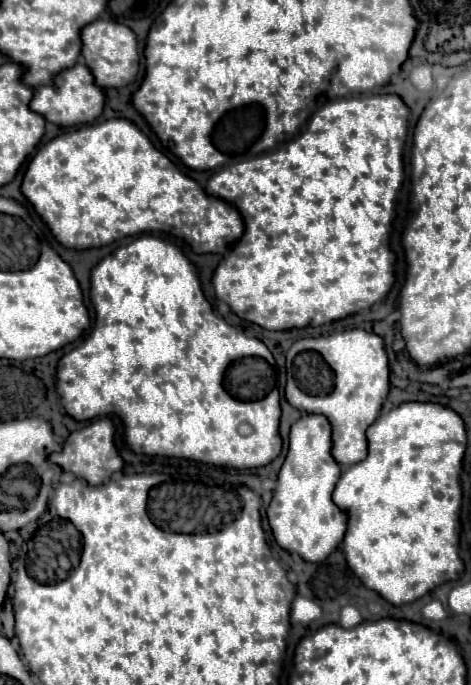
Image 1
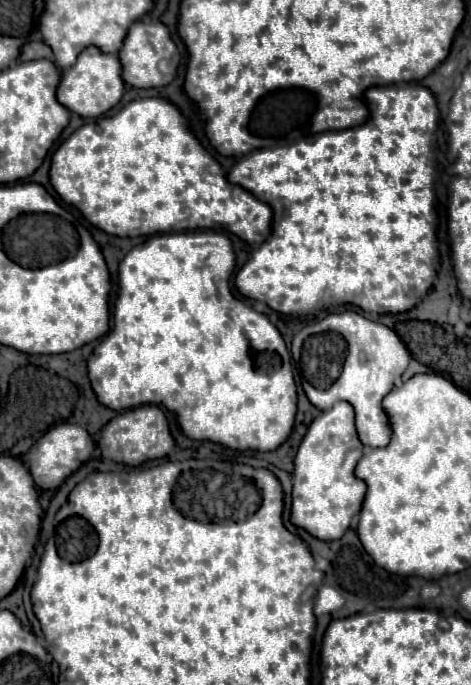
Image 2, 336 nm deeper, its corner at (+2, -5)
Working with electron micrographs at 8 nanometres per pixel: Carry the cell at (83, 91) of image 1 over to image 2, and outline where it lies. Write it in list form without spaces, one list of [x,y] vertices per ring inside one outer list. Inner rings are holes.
[[[91,45],[79,53],[73,67],[63,71],[63,79],[57,89],[57,99],[69,111],[73,111],[81,117],[99,117],[121,101],[123,91],[125,91],[125,81],[121,77],[119,57],[103,53],[99,47]]]

